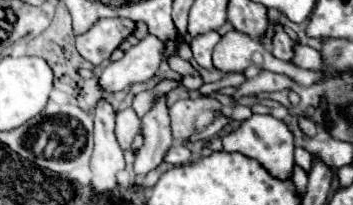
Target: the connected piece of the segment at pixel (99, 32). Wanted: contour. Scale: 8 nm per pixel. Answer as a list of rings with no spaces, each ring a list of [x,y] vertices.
[[[100,19],[90,31],[76,37],[76,49],[84,59],[104,61],[132,31],[130,19]]]

